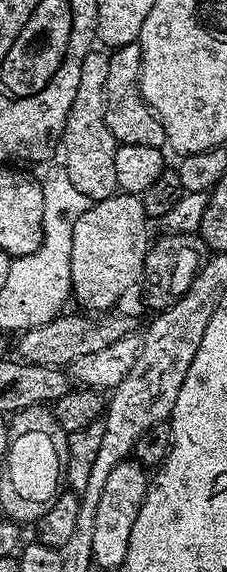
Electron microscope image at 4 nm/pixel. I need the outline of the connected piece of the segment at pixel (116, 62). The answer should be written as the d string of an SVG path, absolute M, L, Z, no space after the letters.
M138 43L126 44L110 53L109 74L105 78L105 94L103 95L103 99L107 101L105 126L109 126L113 138L119 144L163 148L167 144L165 126L151 111L149 105L143 101L143 95L139 89L140 74L141 50Z

